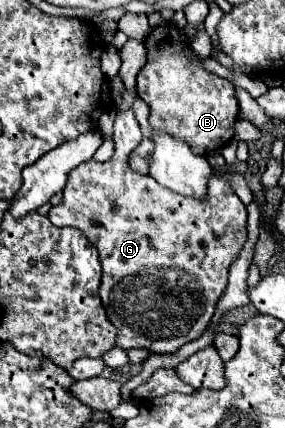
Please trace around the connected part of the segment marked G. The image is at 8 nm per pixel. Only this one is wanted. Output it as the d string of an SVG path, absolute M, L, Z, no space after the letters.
M131 110L115 118L113 132L115 152L111 160L95 164L95 160L73 168L67 176L65 198L59 206L53 206L47 218L55 226L79 228L87 240L99 250L99 260L103 264L101 278L101 300L107 310L107 318L119 328L117 346L123 350L145 348L157 354L173 354L183 344L199 338L217 306L219 296L227 286L229 266L237 260L245 240L247 240L247 210L241 198L231 190L231 186L217 176L209 180L209 194L205 200L193 200L181 196L157 184L151 176L143 176L129 168L127 154L131 154L141 142L141 130Z

